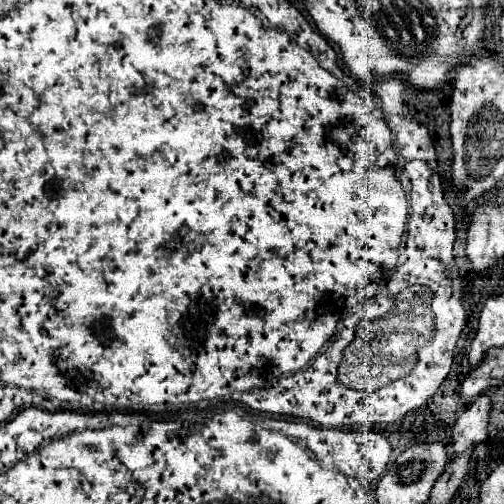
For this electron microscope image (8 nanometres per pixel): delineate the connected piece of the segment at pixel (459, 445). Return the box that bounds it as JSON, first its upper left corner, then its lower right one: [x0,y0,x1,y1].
[451,396,489,458]

